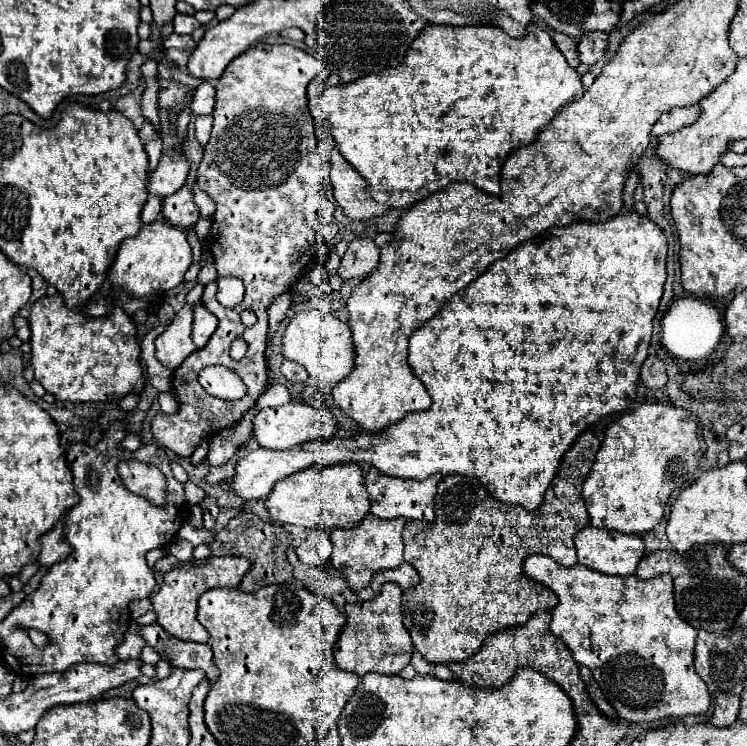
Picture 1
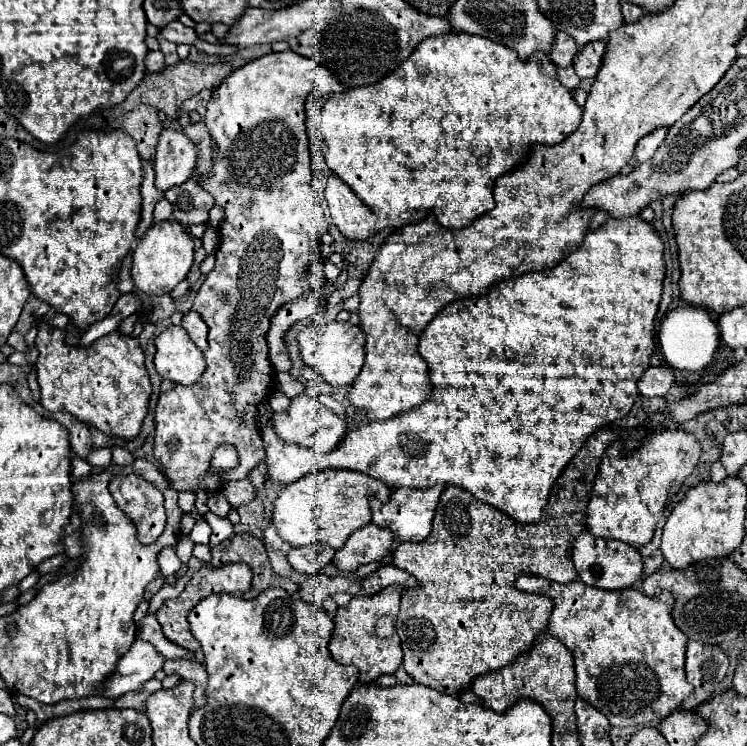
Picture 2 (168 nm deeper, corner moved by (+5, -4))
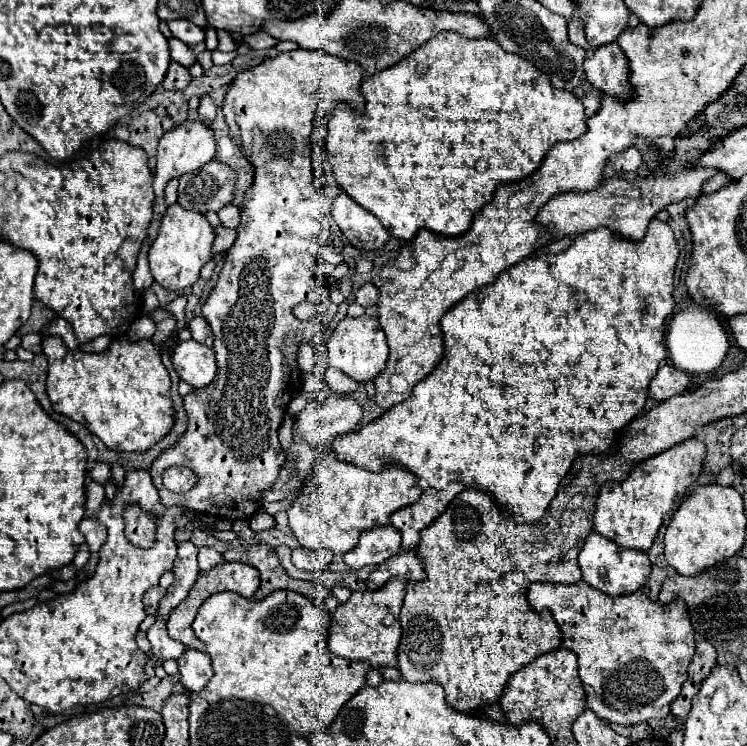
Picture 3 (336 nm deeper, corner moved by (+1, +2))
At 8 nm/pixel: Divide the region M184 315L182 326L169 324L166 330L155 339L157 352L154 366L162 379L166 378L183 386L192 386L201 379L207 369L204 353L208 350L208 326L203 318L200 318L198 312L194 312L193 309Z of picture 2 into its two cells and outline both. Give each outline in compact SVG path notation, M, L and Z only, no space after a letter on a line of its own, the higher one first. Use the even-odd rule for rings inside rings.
M191 309L187 314L184 314L182 327L187 332L191 340L195 342L204 353L208 350L208 326L203 318L200 318L198 312Z
M169 324L155 339L154 366L162 379L183 386L197 383L205 370L204 352L191 340L185 329Z

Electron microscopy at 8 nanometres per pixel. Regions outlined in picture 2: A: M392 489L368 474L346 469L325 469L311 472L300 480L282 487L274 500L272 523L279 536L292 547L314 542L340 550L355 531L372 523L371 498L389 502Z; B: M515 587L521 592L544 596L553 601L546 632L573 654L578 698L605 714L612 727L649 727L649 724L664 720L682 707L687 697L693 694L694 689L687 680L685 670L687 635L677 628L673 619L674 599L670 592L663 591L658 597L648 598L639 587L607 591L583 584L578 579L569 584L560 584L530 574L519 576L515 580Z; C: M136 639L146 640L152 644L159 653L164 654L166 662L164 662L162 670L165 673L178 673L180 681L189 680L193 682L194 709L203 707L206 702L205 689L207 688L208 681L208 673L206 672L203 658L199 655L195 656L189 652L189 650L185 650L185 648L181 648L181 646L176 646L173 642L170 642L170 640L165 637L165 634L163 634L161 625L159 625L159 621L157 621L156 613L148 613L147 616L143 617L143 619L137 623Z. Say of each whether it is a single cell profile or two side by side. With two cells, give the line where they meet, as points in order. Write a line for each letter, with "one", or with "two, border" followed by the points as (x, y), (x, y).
A: one
B: one
C: two, border (194, 657), (180, 658), (166, 659)

